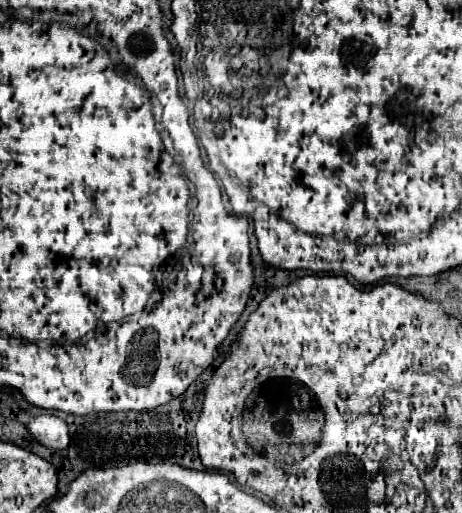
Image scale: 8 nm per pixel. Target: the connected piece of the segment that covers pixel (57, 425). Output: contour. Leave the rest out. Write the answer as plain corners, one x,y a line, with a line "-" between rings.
52,413
38,415
36,419
32,419
28,423
28,429
42,445
46,445
50,449
66,449
70,443
66,421

